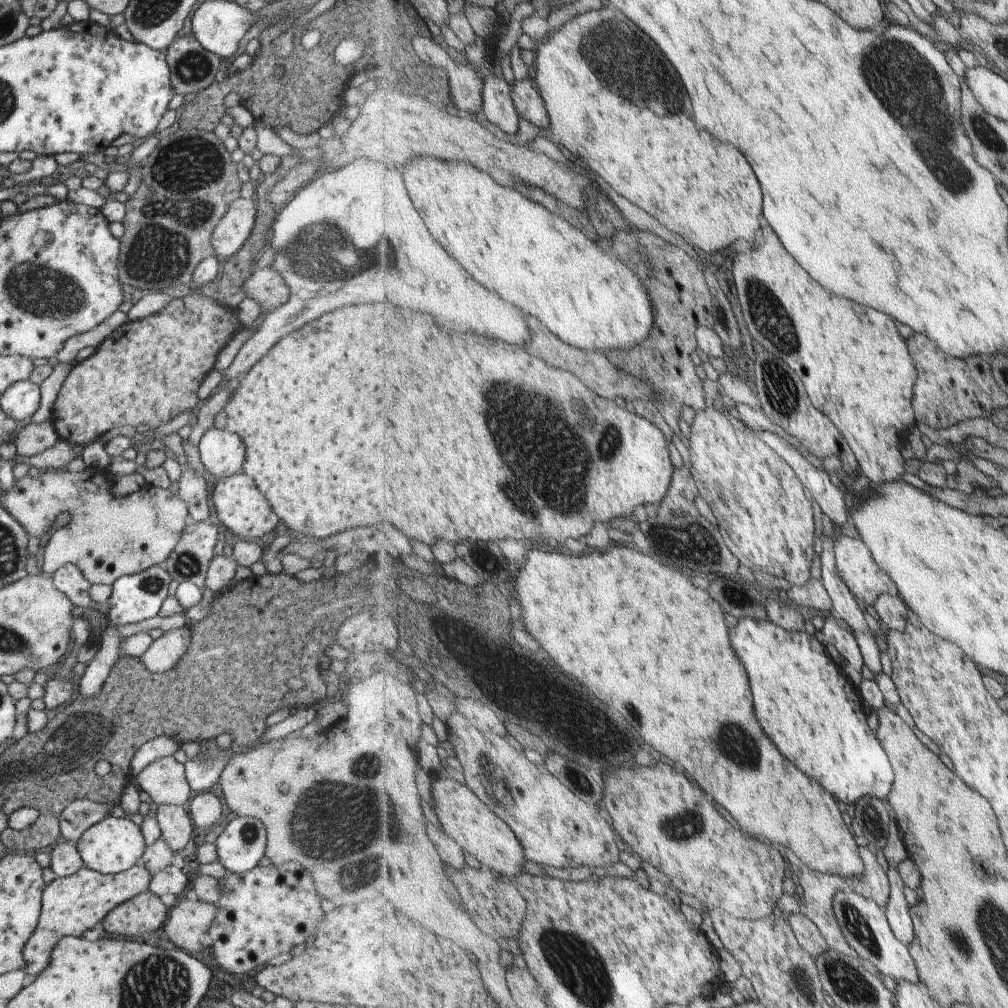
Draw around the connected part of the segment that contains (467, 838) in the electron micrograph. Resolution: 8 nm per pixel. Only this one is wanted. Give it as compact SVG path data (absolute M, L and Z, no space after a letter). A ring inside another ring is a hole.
M435 778L432 782L432 798L434 800L434 811L442 825L444 832L453 838L461 848L463 848L469 855L475 857L481 865L510 878L516 878L522 873L522 866L527 861L527 854L523 848L523 842L517 840L517 836L513 834L513 830L495 814L491 812L491 808L466 786L457 780L450 778Z

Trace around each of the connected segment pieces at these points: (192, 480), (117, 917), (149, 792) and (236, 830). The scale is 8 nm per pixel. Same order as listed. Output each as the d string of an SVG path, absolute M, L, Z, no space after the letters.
M178 449L174 453L175 459L181 469L181 476L177 482L177 494L188 511L189 522L204 522L209 518L209 506L207 506L207 492L203 478L196 475L186 462L183 451Z
M148 889L115 906L100 922L102 930L120 938L137 938L161 931L167 910L159 897Z
M172 756L159 758L133 776L133 781L147 802L157 805L183 805L189 798L184 766Z
M230 816L215 839L217 862L225 871L241 874L254 868L266 849L265 828L259 820Z

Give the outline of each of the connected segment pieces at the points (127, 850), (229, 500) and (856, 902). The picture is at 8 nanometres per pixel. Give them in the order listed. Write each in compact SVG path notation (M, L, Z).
M105 816L97 824L89 826L74 843L83 867L99 874L118 874L141 863L145 842L137 825L125 818Z
M210 427L196 446L203 469L217 479L211 500L219 522L239 539L255 540L263 534L270 533L275 528L278 518L255 486L253 478L240 471L246 452L243 440L228 429Z
M848 889L837 893L832 905L843 935L847 938L847 942L859 952L861 958L863 956L869 958L882 975L891 976L897 982L908 981L920 984L915 960L913 960L907 944L897 940L883 907L872 899Z

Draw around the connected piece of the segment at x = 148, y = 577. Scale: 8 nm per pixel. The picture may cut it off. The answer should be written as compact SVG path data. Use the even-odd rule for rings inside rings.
M154 565L138 574L126 575L117 578L111 584L111 593L107 602L106 622L113 627L122 624L134 624L153 618L159 612L161 604L167 597L169 574L161 565Z

